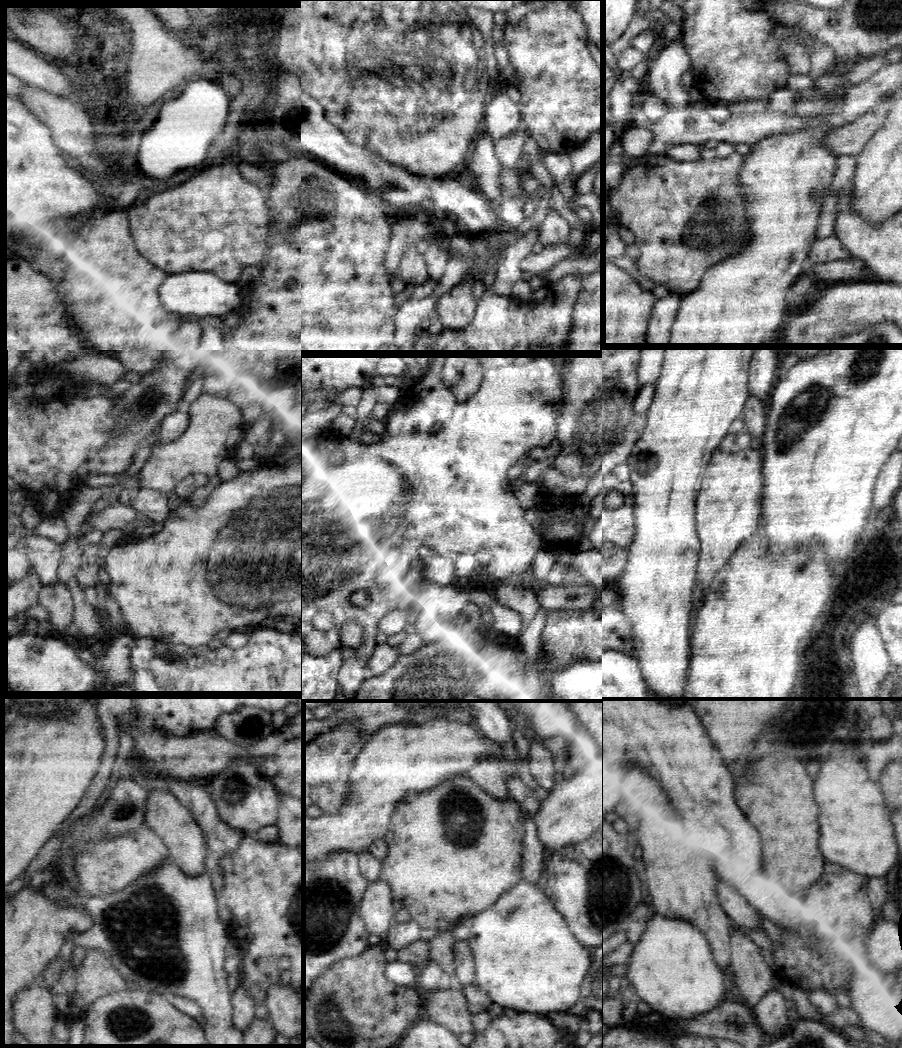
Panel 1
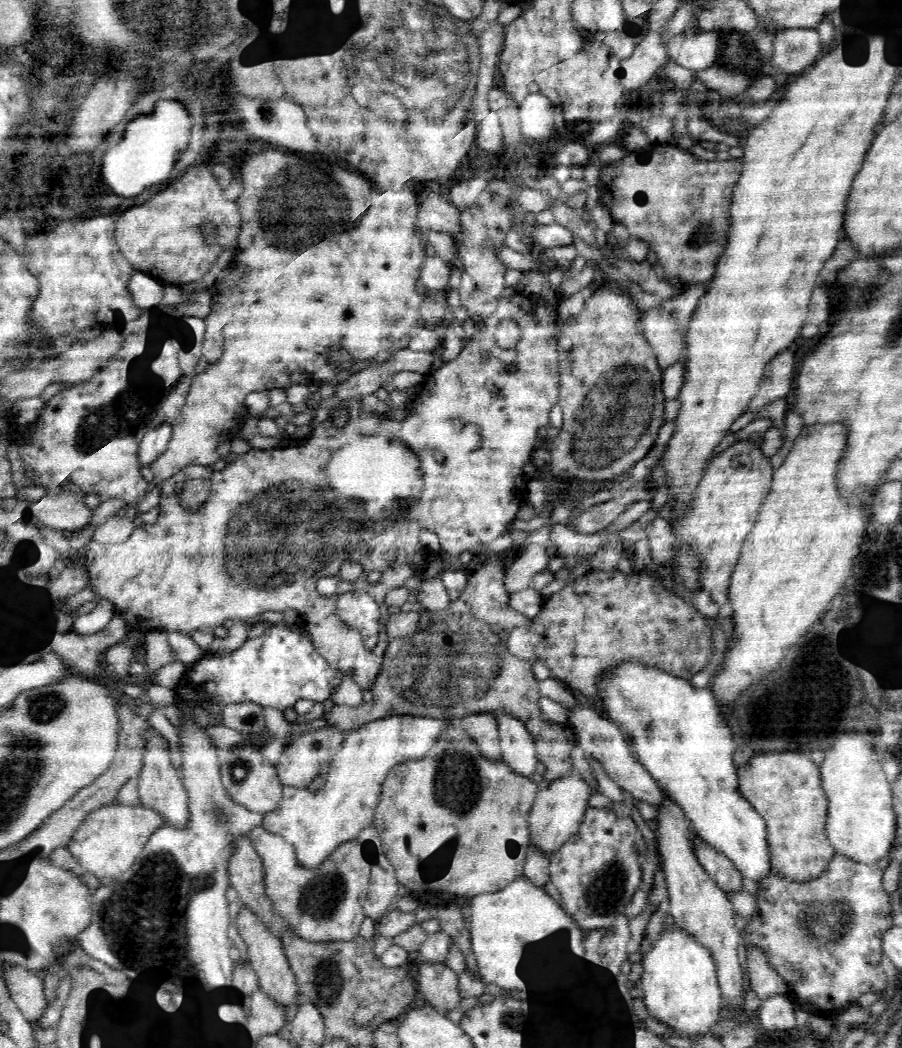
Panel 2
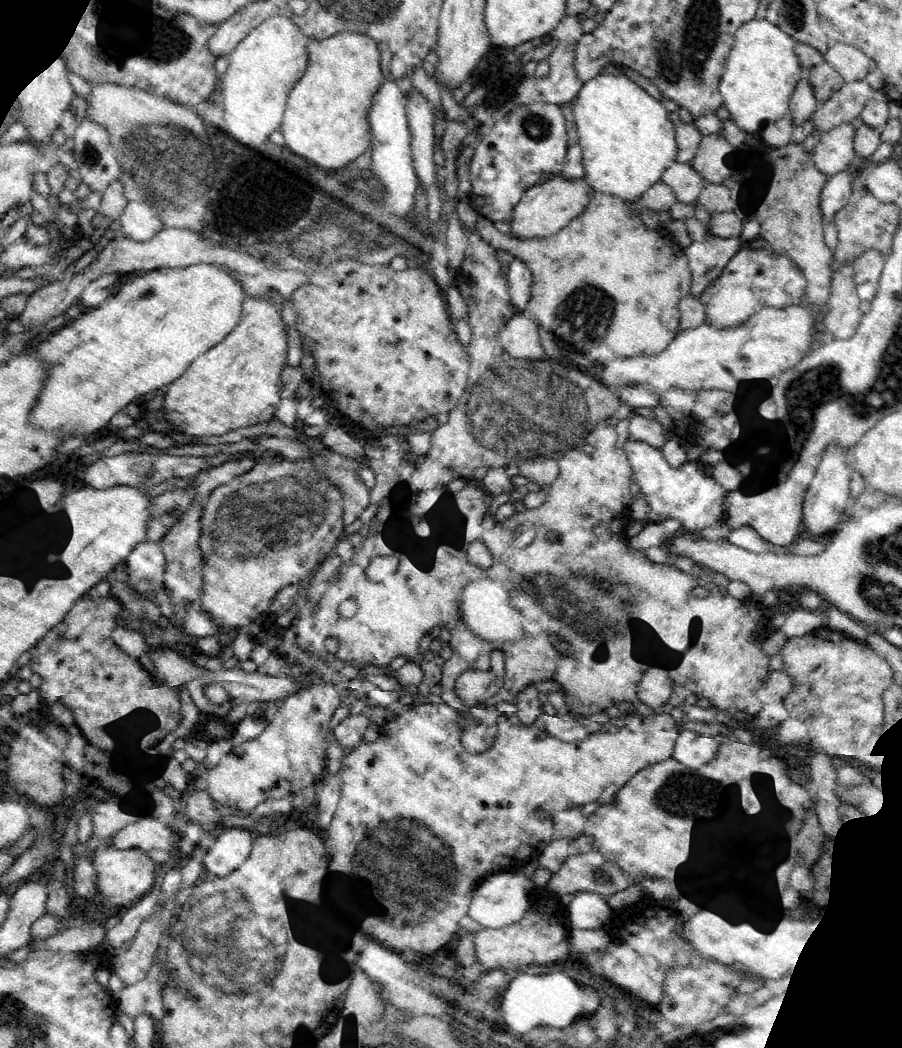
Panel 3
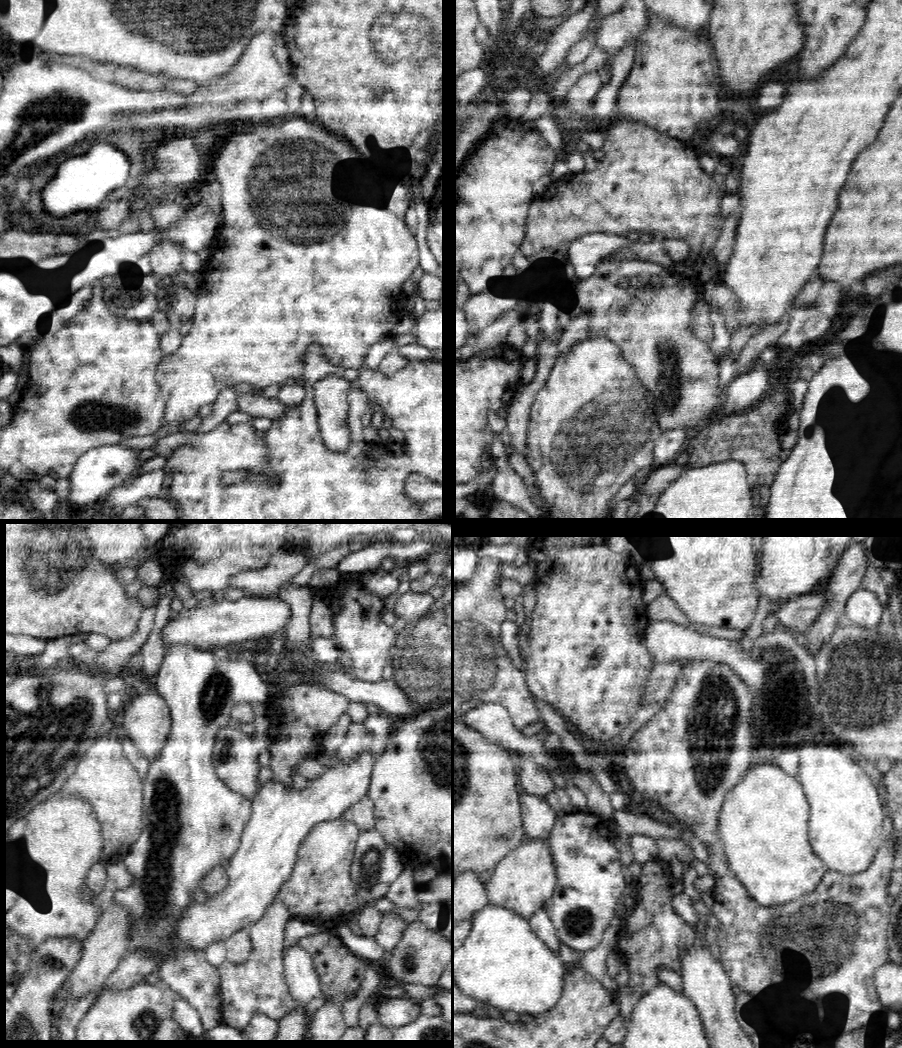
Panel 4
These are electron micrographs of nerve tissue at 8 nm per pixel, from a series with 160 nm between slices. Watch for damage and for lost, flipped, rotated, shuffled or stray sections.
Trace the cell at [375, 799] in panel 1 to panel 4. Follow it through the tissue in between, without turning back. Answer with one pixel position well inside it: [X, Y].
[281, 818]

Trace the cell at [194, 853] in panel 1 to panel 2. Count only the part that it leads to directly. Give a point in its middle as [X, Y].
[161, 788]

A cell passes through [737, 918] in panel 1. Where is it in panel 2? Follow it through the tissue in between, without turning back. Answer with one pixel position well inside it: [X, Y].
[721, 870]

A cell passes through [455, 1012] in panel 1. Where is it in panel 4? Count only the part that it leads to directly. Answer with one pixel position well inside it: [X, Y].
[421, 955]

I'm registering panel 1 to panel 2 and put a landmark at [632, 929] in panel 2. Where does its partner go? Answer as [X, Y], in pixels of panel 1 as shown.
[627, 942]

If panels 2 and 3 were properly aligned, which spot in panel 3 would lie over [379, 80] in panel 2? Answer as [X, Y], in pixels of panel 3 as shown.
[268, 938]

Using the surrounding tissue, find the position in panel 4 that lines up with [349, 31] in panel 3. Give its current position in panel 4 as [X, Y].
[798, 900]

